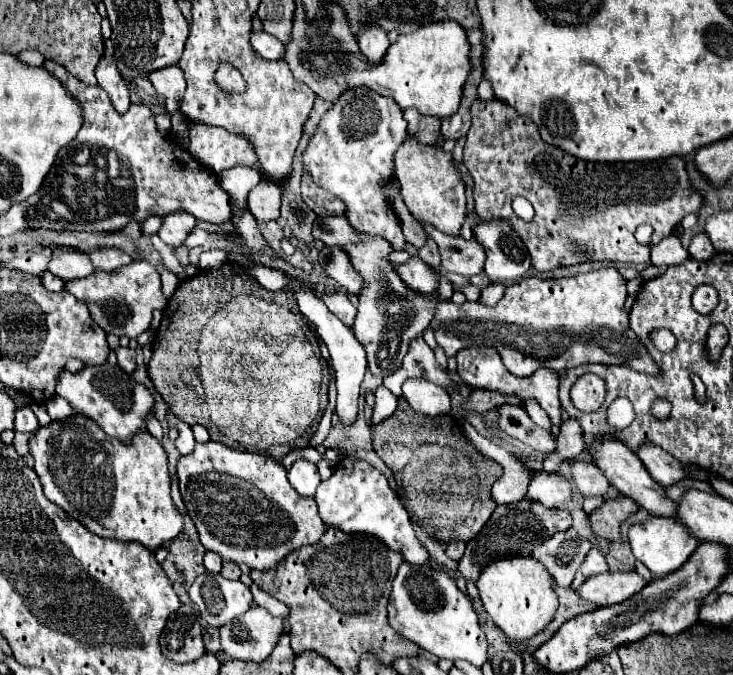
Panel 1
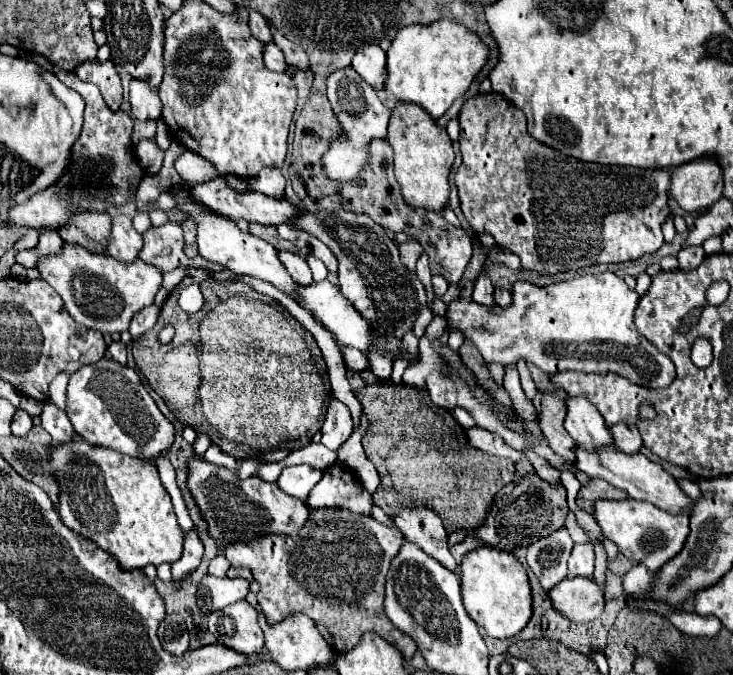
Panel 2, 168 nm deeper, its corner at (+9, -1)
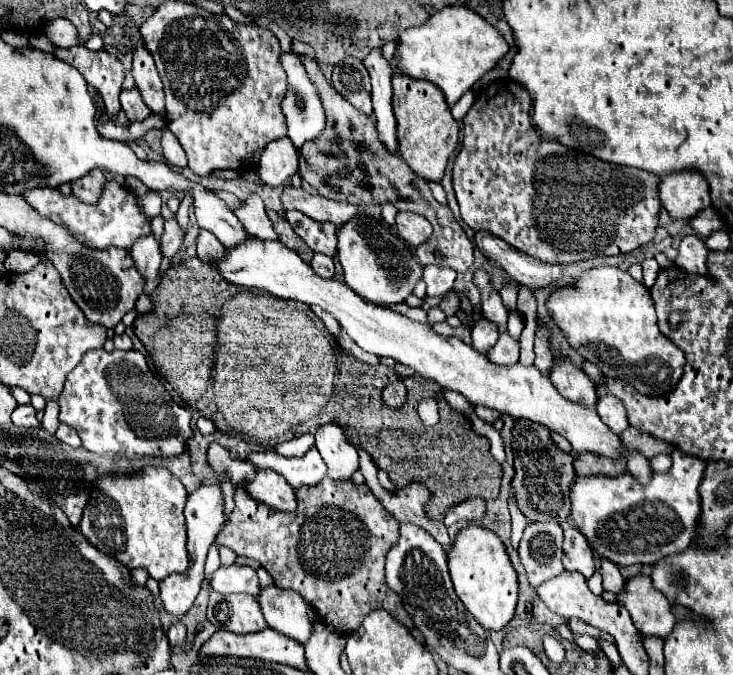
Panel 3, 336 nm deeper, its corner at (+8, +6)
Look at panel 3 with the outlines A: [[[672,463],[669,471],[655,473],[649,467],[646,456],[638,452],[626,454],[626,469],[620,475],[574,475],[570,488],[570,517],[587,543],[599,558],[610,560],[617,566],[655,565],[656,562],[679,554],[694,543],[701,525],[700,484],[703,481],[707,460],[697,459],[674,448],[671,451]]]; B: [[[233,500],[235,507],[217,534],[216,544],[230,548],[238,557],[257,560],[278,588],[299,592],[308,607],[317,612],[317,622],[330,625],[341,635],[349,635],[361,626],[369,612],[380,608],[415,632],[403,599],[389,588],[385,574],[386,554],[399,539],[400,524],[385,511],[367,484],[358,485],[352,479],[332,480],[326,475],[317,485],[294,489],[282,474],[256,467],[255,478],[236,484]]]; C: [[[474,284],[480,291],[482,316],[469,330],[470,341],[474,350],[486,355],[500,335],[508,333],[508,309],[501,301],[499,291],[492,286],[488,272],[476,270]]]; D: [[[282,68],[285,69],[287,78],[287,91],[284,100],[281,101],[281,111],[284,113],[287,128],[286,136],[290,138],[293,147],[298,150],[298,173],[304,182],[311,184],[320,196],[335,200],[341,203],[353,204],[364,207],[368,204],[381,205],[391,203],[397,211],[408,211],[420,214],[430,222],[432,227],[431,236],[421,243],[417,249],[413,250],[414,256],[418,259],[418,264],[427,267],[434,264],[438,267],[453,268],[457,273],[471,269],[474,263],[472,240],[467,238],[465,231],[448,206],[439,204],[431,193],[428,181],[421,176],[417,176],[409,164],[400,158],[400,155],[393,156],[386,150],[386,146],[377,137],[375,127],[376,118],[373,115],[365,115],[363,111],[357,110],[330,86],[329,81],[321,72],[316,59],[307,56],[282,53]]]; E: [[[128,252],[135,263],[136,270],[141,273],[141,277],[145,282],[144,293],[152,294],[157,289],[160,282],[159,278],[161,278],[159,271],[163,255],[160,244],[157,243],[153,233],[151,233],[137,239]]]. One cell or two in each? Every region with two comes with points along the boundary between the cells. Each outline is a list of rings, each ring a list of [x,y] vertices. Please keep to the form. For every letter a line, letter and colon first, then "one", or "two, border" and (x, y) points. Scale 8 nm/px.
A: two, border (625, 471), (632, 473), (643, 483), (649, 481), (652, 471)
B: two, border (249, 480), (244, 488), (259, 502), (274, 510), (292, 511), (296, 508), (294, 489)
C: two, border (481, 316), (491, 321), (500, 334)
D: two, border (301, 56), (299, 59), (318, 91), (327, 119), (321, 133), (298, 151)
E: one

